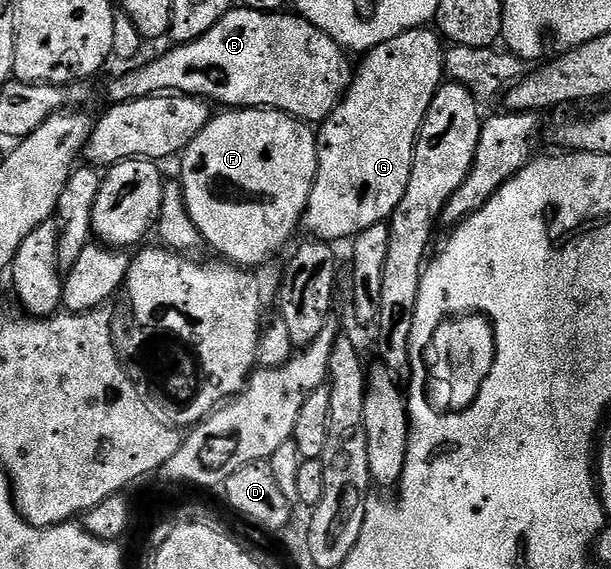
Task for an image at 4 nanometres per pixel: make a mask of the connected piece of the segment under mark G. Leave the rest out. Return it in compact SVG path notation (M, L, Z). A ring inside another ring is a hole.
M415 27L367 52L361 58L364 60L360 67L358 63L355 68L340 104L319 124L315 132L318 169L302 220L303 230L308 230L309 236L325 241L348 241L361 231L391 219L394 209L398 209L398 201L402 201L402 193L406 193L410 181L414 145L426 109L430 109L430 101L434 101L436 91L446 79L445 44L435 30L428 30L432 29Z

